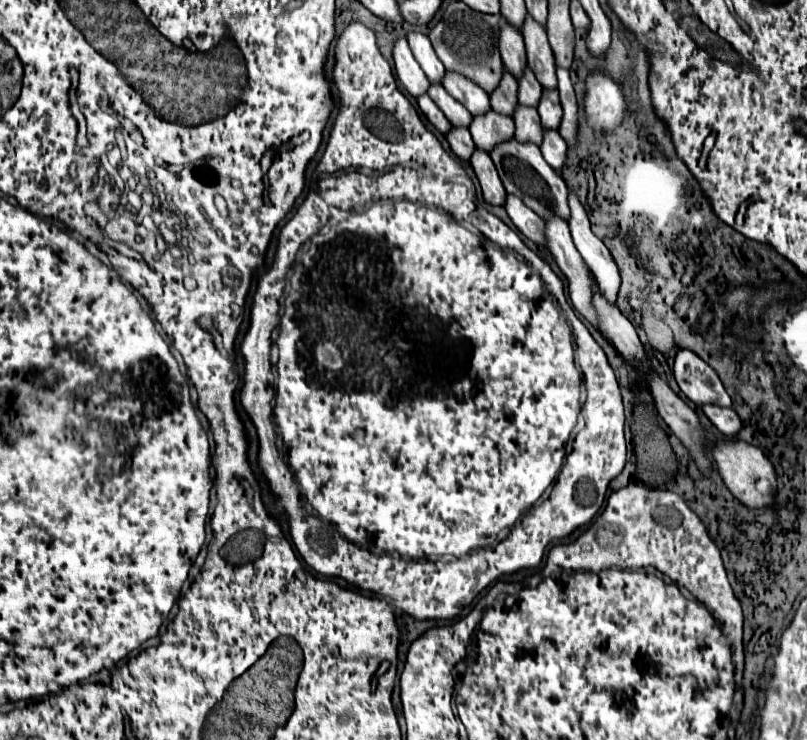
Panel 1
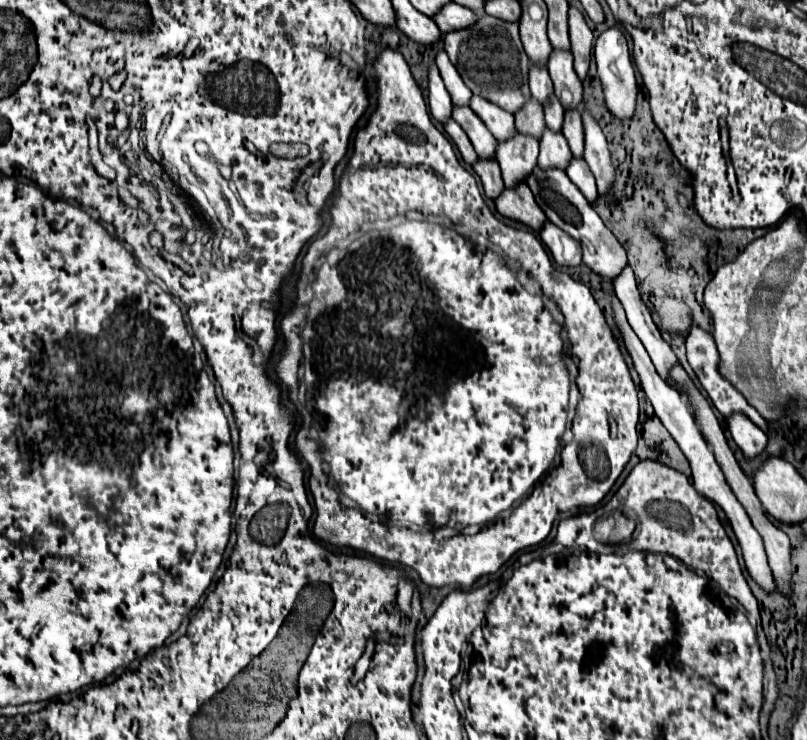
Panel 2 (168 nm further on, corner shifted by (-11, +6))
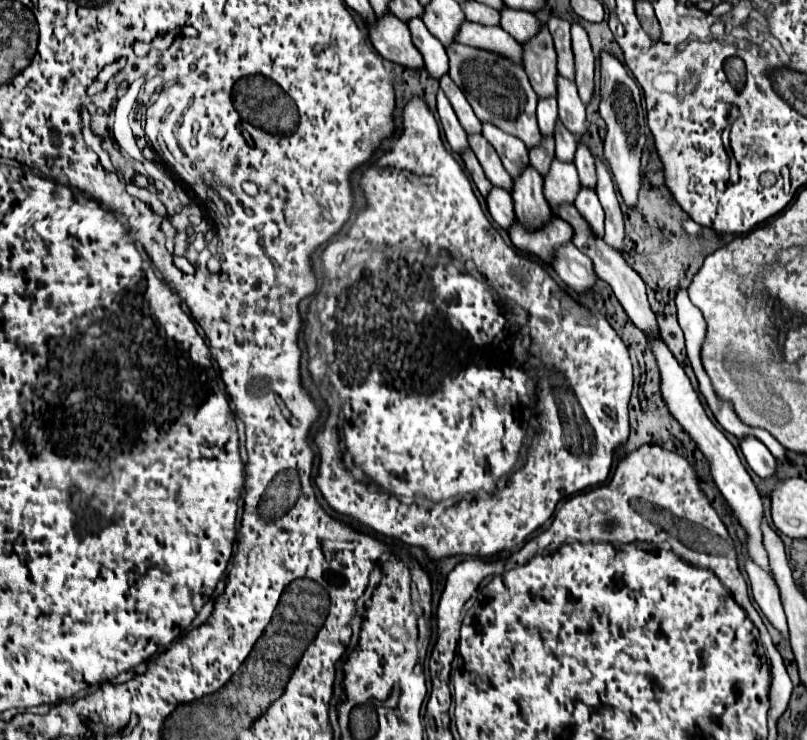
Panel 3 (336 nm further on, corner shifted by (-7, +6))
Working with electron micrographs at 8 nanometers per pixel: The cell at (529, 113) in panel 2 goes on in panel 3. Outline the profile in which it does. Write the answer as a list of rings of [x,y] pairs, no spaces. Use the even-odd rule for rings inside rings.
[[[542,138],[542,144],[538,148],[530,150],[530,164],[544,176],[544,172],[548,172],[548,164],[552,164],[552,160],[556,158],[554,154],[554,140],[552,138]]]

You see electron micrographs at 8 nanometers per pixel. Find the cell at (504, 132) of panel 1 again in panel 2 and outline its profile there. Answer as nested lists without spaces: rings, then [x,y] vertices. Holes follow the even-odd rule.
[[[514,130],[512,138],[504,142],[496,142],[496,160],[502,170],[504,184],[512,188],[518,180],[524,180],[538,158],[538,140],[530,134],[522,134]]]

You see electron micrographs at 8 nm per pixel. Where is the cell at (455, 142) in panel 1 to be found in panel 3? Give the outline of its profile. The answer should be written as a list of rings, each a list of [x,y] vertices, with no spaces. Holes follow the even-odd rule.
[[[492,188],[486,202],[488,202],[488,210],[490,210],[492,218],[498,222],[500,228],[504,228],[508,232],[508,228],[512,226],[512,220],[516,218],[514,208],[512,208],[512,196],[502,188]]]

